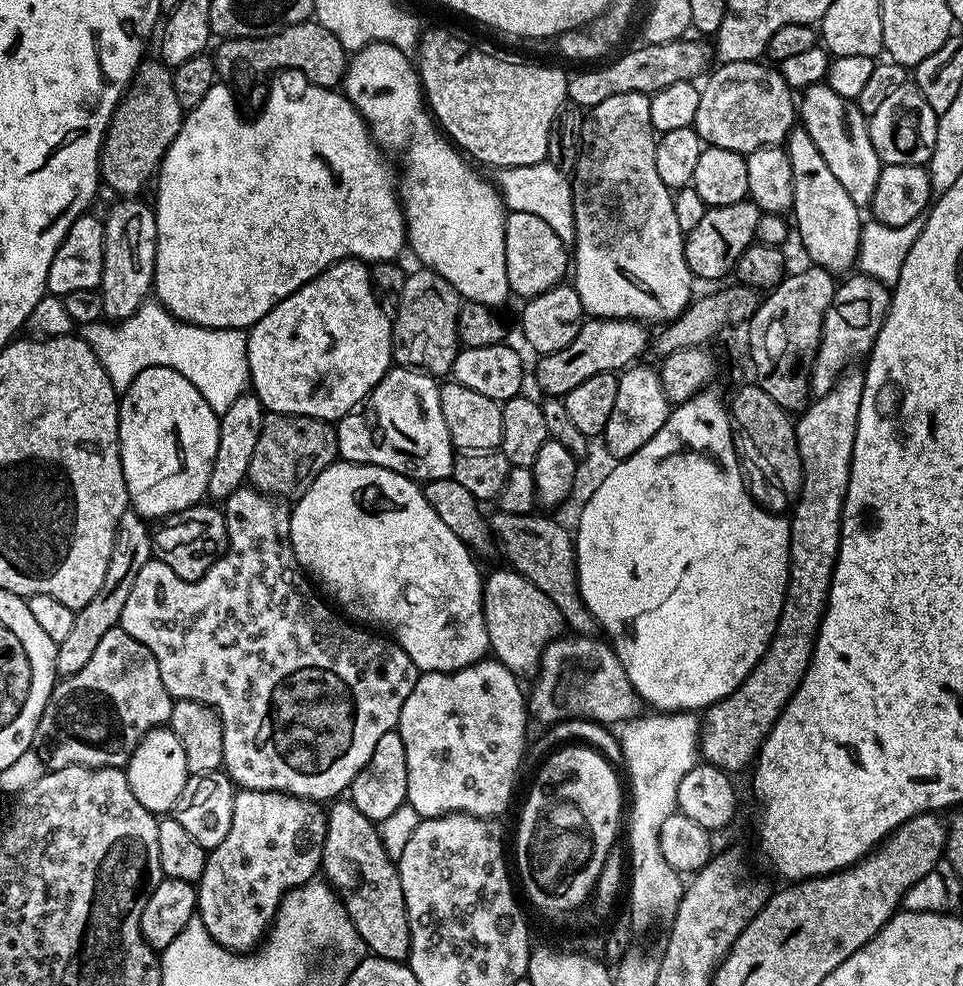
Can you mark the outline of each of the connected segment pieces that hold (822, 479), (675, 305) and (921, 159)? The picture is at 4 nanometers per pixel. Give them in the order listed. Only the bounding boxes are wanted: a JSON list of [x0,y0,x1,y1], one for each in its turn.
[[699,366,864,774],[572,92,694,322],[869,86,938,165]]

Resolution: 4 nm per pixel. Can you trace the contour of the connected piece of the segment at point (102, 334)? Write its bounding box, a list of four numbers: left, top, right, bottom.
[82,298,250,413]

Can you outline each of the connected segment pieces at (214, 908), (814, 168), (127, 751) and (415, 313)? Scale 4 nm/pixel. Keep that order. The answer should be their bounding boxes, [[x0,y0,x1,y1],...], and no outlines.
[[196,788,327,954],[786,126,862,274],[34,626,174,770],[392,266,462,378]]

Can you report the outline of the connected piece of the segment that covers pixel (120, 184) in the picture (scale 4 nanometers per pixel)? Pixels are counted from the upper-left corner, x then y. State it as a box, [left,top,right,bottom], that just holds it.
[100,59,186,197]

